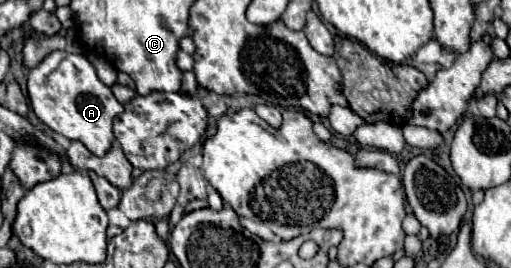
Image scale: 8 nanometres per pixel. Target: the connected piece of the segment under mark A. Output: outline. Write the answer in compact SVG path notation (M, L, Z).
M52 51L38 67L30 69L28 97L36 117L52 131L70 141L82 141L90 153L98 157L110 151L114 143L112 121L124 111L124 107L116 101L112 89L98 79L96 67L84 55Z

